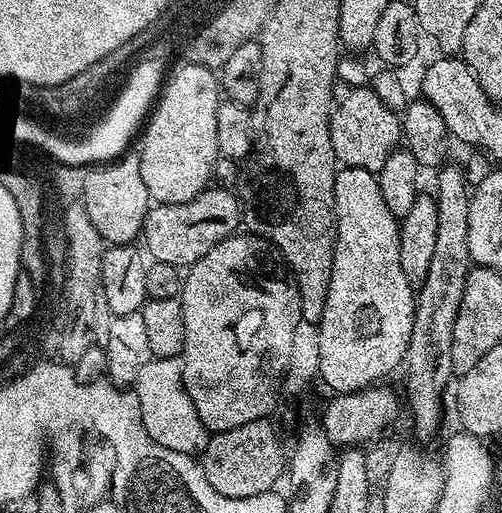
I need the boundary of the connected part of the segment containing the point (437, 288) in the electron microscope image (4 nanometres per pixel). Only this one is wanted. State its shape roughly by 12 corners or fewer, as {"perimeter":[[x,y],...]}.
{"perimeter":[[436,180],[438,239],[402,365],[422,435],[440,424],[470,267],[470,183]]}

